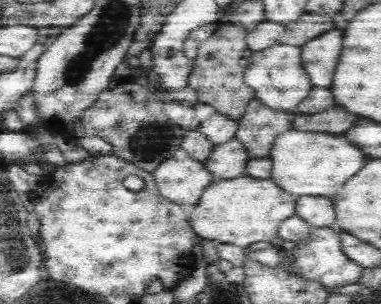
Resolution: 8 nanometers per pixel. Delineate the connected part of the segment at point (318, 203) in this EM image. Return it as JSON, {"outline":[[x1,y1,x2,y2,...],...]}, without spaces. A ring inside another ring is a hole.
{"outline":[[301,196,294,200,295,214,302,218,311,229,333,227,334,205,326,197]]}

